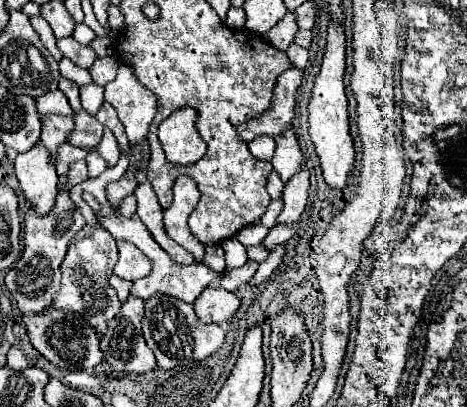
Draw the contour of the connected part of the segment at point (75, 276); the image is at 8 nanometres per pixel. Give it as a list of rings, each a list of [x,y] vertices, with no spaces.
[[[84,226],[84,230],[72,238],[68,254],[60,264],[62,286],[54,296],[54,306],[70,312],[80,312],[84,318],[88,318],[94,330],[98,330],[98,336],[102,336],[106,330],[106,318],[114,318],[114,314],[118,314],[122,306],[116,296],[116,290],[108,284],[116,260],[118,260],[116,240],[104,228]]]

